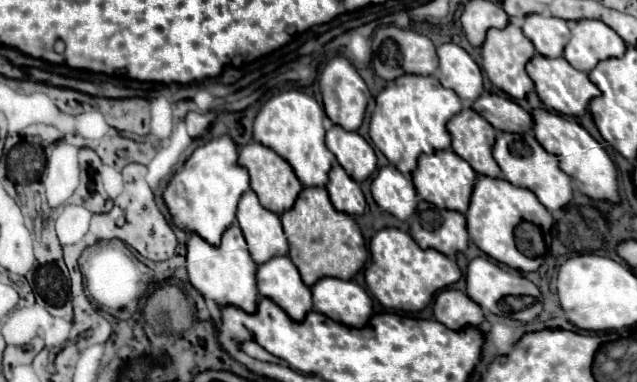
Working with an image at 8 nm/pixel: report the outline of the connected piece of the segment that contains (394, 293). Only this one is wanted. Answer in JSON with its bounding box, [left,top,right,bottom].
[366,229,460,313]

